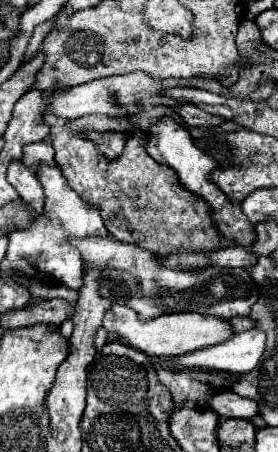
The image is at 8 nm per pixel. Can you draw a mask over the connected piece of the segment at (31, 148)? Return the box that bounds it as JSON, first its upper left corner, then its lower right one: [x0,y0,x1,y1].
[21,142,57,172]

